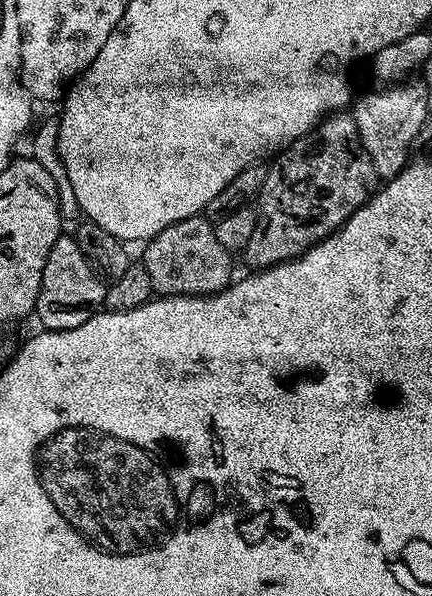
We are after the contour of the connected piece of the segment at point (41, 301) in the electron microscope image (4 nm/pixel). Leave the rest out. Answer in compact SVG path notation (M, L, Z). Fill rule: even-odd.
M59 236L57 243L53 243L49 251L49 259L45 259L39 297L33 310L34 316L39 316L39 321L43 324L40 326L44 330L81 327L81 323L104 308L106 300L107 285L104 278L91 268L74 236Z

